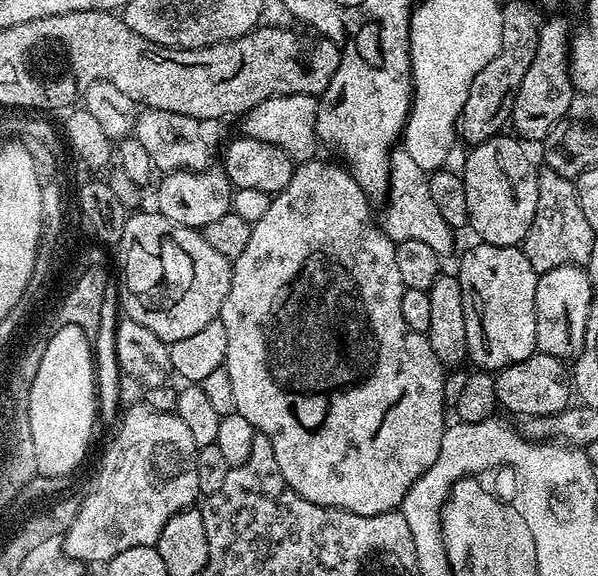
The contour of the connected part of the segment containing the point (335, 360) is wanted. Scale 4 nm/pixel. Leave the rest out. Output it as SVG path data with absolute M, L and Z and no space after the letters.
M309 160L301 162L293 169L290 184L286 184L286 188L282 188L282 192L275 194L271 199L269 207L266 208L265 215L257 222L252 223L250 240L246 240L246 248L242 248L242 256L238 256L232 262L230 290L226 292L226 300L222 304L218 319L226 328L226 360L224 361L224 366L230 376L230 385L234 392L235 413L246 416L246 420L250 420L250 424L256 431L268 437L270 440L270 448L274 448L274 460L278 460L278 468L282 472L286 484L290 488L294 488L294 492L298 492L298 496L310 500L315 506L329 506L335 510L345 510L358 516L391 514L399 511L403 507L404 497L408 495L410 488L430 469L434 464L434 460L438 460L438 456L440 455L444 431L446 429L446 421L444 422L444 413L446 413L446 407L444 405L444 376L446 367L438 360L438 356L434 356L434 348L430 348L428 335L414 332L408 327L406 320L402 320L402 292L406 287L402 284L402 275L398 272L398 263L394 260L396 243L391 238L385 236L383 225L377 219L376 222L372 219L372 212L368 208L370 204L367 195L353 181L352 175L348 173L343 165L337 164L335 166L332 162L316 161Z

